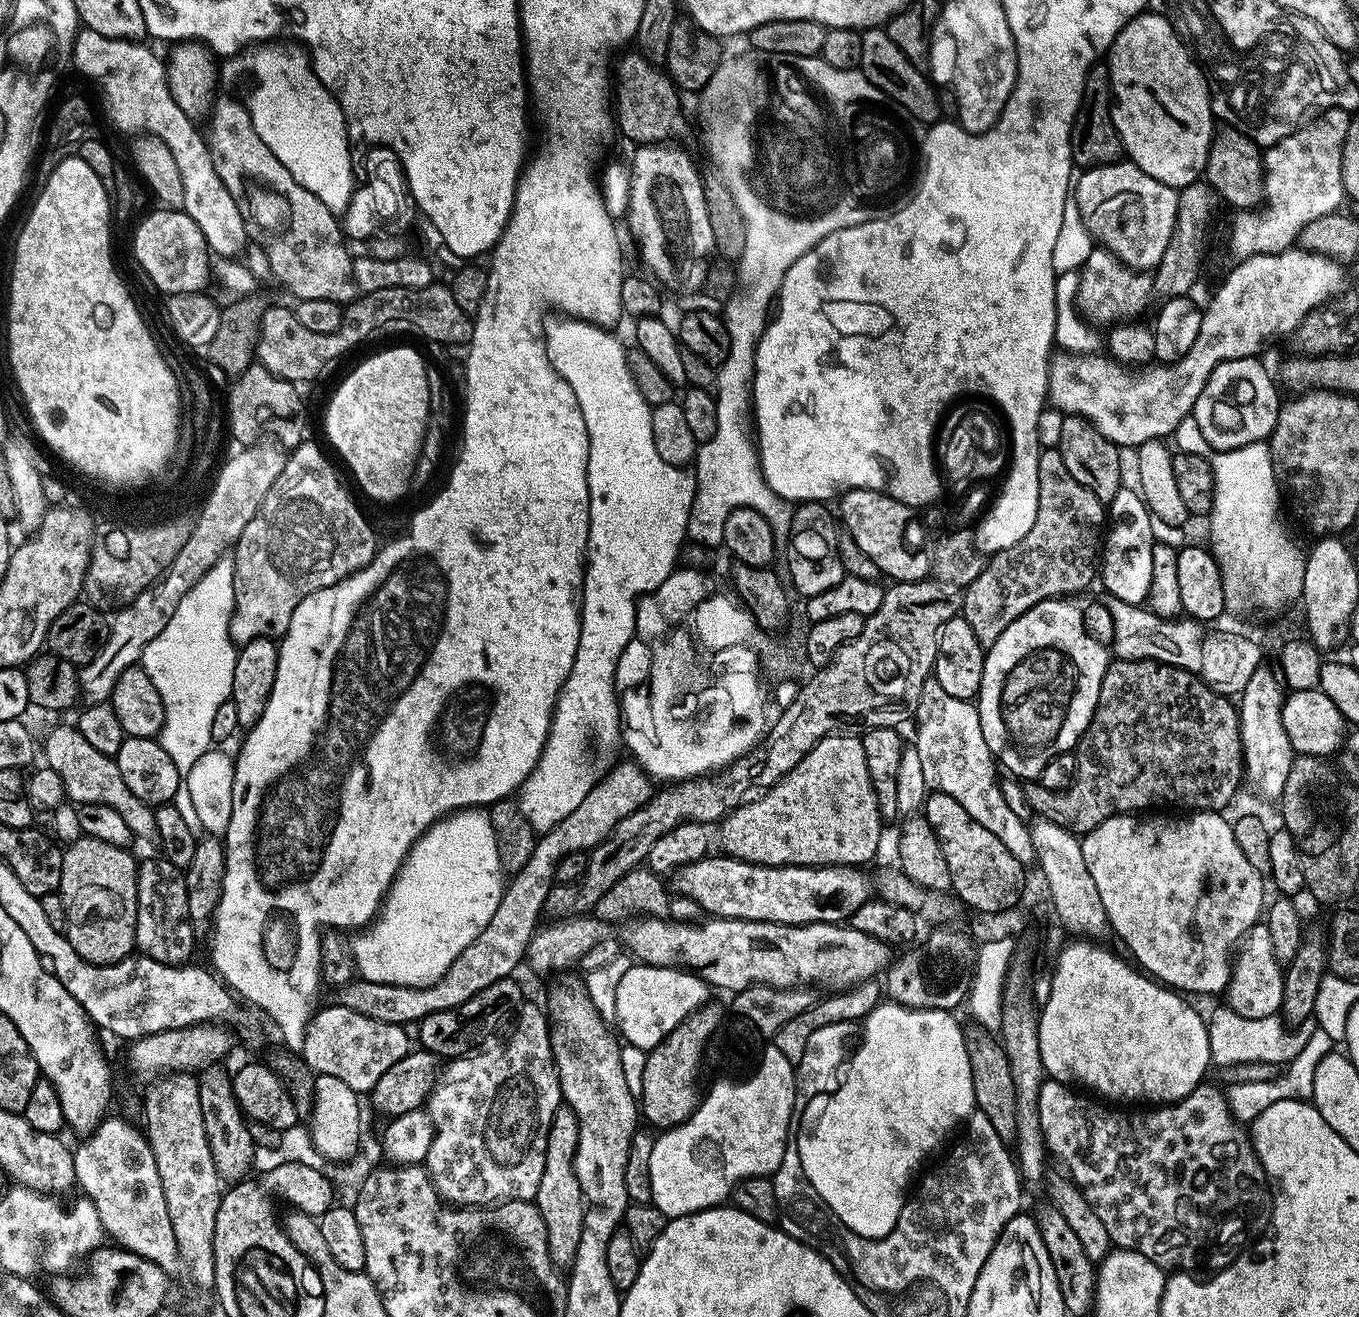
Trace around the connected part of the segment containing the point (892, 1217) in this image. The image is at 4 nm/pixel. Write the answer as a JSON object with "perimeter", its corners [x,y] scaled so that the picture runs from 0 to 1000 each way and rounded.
{"perimeter":[[[649,761],[648,763],[636,771],[634,775],[634,787],[636,790],[630,800],[626,800],[625,807],[623,809],[624,818],[620,818],[620,822],[614,828],[609,831],[600,831],[597,836],[591,841],[587,847],[587,856],[584,860],[584,871],[589,878],[590,888],[593,888],[593,894],[602,904],[602,907],[612,917],[614,922],[626,935],[632,935],[634,940],[645,942],[655,937],[656,931],[661,928],[663,913],[669,907],[668,898],[671,892],[677,887],[677,883],[703,858],[709,854],[719,841],[717,832],[717,825],[714,822],[714,805],[712,803],[710,781],[703,774],[701,768],[693,767],[675,767],[674,765],[665,765],[663,762]]]}

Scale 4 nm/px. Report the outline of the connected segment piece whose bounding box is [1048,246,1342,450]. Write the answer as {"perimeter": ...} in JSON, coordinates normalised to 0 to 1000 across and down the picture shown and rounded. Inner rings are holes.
{"perimeter":[[[954,187],[940,193],[918,195],[905,203],[907,204],[904,205],[901,216],[893,223],[889,234],[887,231],[885,235],[886,241],[882,251],[882,257],[879,257],[879,263],[873,266],[870,272],[862,276],[851,275],[841,281],[831,282],[828,277],[815,269],[804,270],[804,269],[780,266],[771,275],[771,304],[777,306],[775,308],[785,315],[795,316],[798,319],[801,319],[812,331],[825,341],[833,342],[847,334],[856,335],[858,331],[862,332],[865,329],[866,323],[873,316],[877,315],[882,305],[882,299],[884,299],[890,284],[897,276],[926,271],[926,267],[929,266],[932,258],[953,252],[954,248],[966,235],[976,230],[987,217],[987,201],[982,200],[975,194],[959,191]]]}

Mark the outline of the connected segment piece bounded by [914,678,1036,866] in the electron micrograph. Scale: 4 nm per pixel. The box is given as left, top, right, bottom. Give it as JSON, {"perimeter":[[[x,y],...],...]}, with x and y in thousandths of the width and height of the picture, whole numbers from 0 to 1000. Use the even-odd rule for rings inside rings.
{"perimeter":[[[684,515],[678,521],[678,530],[675,530],[675,539],[673,544],[675,576],[678,578],[678,591],[681,591],[684,599],[699,603],[720,627],[726,627],[746,651],[754,658],[762,653],[762,646],[757,626],[752,621],[748,621],[740,612],[737,600],[734,595],[734,578],[730,573],[723,557],[719,535],[714,532],[702,530],[696,527],[689,516]]]}

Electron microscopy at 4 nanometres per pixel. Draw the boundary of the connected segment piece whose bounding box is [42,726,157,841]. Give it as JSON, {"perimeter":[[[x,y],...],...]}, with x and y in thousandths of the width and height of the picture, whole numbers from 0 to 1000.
{"perimeter":[[[55,552],[40,554],[33,560],[32,568],[31,565],[31,574],[32,571],[35,576],[33,577],[35,582],[39,583],[43,588],[44,593],[47,595],[47,604],[54,611],[81,612],[81,615],[85,615],[92,623],[93,627],[96,627],[101,639],[116,637],[115,617],[113,611],[104,609],[104,606],[101,606],[90,591],[90,585],[87,585],[85,576],[69,569],[69,566],[66,566],[66,563],[63,563],[63,560],[60,560],[60,557],[57,556]]]}

